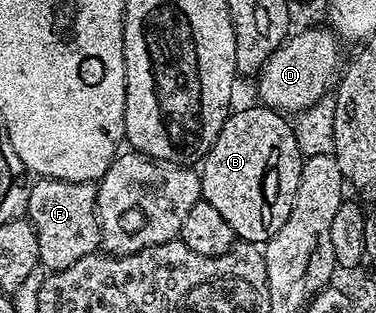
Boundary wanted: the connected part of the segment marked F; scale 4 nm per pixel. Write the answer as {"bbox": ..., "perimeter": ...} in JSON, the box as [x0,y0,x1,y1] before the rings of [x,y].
{"bbox":[25,178,102,273],"perimeter":[[[45,178],[31,183],[25,215],[36,230],[38,262],[47,273],[64,270],[72,266],[72,262],[80,262],[80,258],[99,251],[102,235],[98,225],[97,197],[98,189],[94,184]]]}

